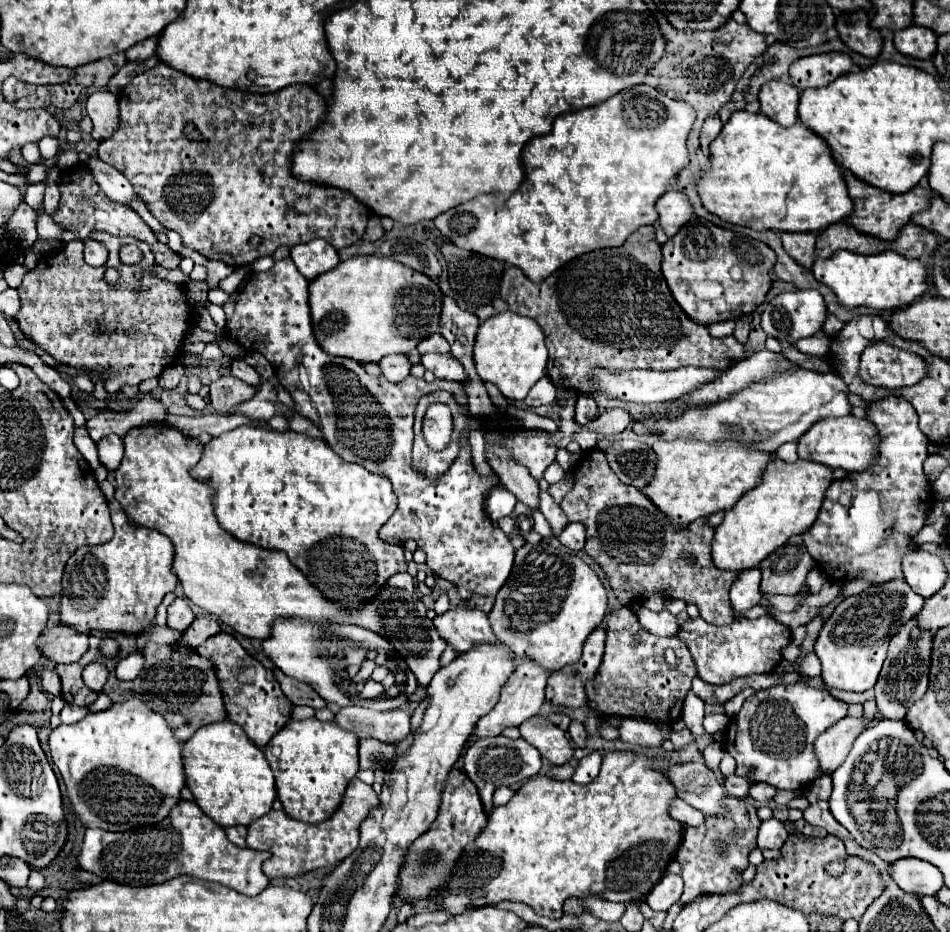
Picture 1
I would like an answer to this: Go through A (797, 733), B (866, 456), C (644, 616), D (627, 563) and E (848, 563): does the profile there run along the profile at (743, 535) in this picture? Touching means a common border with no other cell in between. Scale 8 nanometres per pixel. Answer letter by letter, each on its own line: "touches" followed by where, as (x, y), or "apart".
A: apart
B: touches (816, 462)
C: apart
D: touches (713, 560)
E: touches (820, 508)

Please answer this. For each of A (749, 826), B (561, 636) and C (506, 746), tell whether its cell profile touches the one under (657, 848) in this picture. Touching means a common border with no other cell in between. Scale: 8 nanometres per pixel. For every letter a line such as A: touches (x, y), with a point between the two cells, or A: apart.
A: touches (680, 843)
B: apart
C: touches (528, 778)

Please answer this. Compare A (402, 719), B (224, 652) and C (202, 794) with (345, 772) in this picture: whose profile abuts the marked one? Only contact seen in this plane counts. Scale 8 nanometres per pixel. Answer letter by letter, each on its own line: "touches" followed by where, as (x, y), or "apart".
A: touches (345, 729)
B: touches (275, 734)
C: touches (272, 770)

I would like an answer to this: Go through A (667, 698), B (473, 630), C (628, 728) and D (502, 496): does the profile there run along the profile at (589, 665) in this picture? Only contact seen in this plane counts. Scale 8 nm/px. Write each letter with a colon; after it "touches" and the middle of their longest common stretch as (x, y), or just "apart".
A: touches (598, 669)
B: apart
C: apart
D: apart

